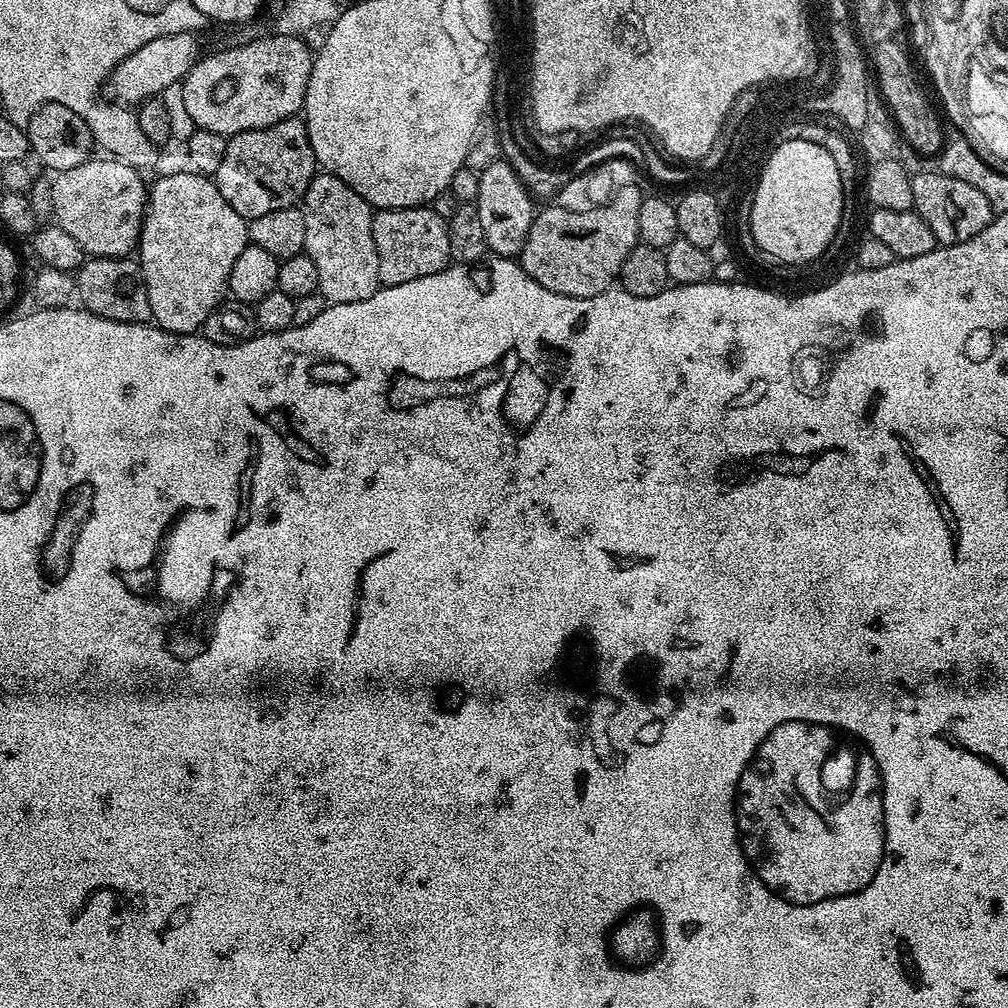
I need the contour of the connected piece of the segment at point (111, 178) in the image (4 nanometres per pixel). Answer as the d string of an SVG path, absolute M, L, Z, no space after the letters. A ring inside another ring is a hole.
M90 158L82 166L74 166L74 170L66 170L59 173L52 180L52 216L55 223L60 225L74 242L89 257L94 256L118 256L127 257L128 252L137 247L140 242L140 226L144 223L144 210L146 207L146 180L137 169L129 164L123 164L121 160L103 158L96 160Z

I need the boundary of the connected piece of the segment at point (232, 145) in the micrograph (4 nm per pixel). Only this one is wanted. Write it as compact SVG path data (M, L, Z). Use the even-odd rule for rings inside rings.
M293 118L278 122L269 128L246 130L231 137L226 146L226 154L222 157L222 166L218 166L214 179L222 198L226 198L226 202L230 202L234 210L238 210L242 219L249 221L262 218L262 214L270 214L274 210L297 207L303 201L306 190L316 175L316 155L310 146L306 126L303 119Z

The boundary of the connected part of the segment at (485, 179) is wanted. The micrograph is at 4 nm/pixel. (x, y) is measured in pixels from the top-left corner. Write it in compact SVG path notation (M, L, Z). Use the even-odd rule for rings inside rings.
M498 158L486 167L479 169L480 181L475 198L478 219L482 221L482 230L486 233L488 252L496 258L516 258L526 246L530 226L534 219L532 212L533 197L518 178L518 174L509 166L507 160Z

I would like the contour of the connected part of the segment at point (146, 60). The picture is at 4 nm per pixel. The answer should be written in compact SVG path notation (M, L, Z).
M183 32L159 36L146 42L146 46L138 46L138 50L124 57L123 62L108 77L106 88L112 91L111 99L121 106L139 106L146 100L164 94L160 92L166 91L171 84L179 85L201 55L196 38L191 32Z

